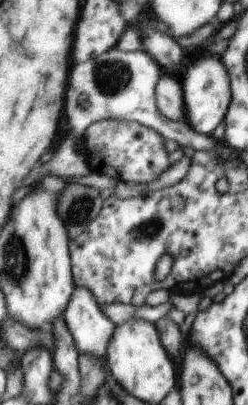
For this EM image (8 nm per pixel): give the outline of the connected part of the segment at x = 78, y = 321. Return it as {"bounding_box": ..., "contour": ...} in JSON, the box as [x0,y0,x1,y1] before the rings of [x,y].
{"bounding_box":[65,286,117,366],"contour":[[[77,286],[73,292],[73,302],[69,302],[69,310],[65,312],[65,320],[77,338],[79,350],[89,350],[108,366],[108,344],[117,325],[97,305],[98,300],[89,288]]]}

